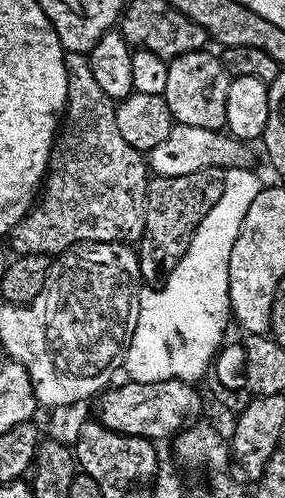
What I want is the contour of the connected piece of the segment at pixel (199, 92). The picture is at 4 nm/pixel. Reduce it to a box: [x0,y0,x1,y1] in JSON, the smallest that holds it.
[163,50,229,129]

